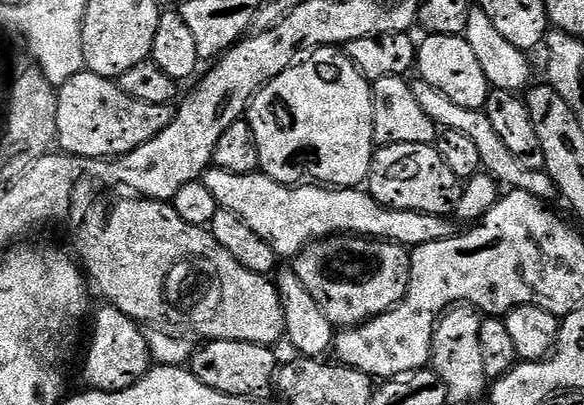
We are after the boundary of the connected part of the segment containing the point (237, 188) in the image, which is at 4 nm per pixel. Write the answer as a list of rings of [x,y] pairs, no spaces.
[[[210,167],[203,180],[207,191],[211,191],[217,208],[239,215],[239,219],[243,219],[243,223],[247,223],[255,235],[260,235],[267,239],[267,243],[271,243],[281,259],[296,259],[312,241],[321,241],[324,237],[376,237],[379,241],[393,241],[397,245],[412,247],[435,243],[439,239],[454,236],[455,233],[454,222],[449,222],[444,216],[388,209],[361,187],[342,189],[322,187],[317,183],[284,185],[260,171],[251,175],[231,175],[216,167]]]

